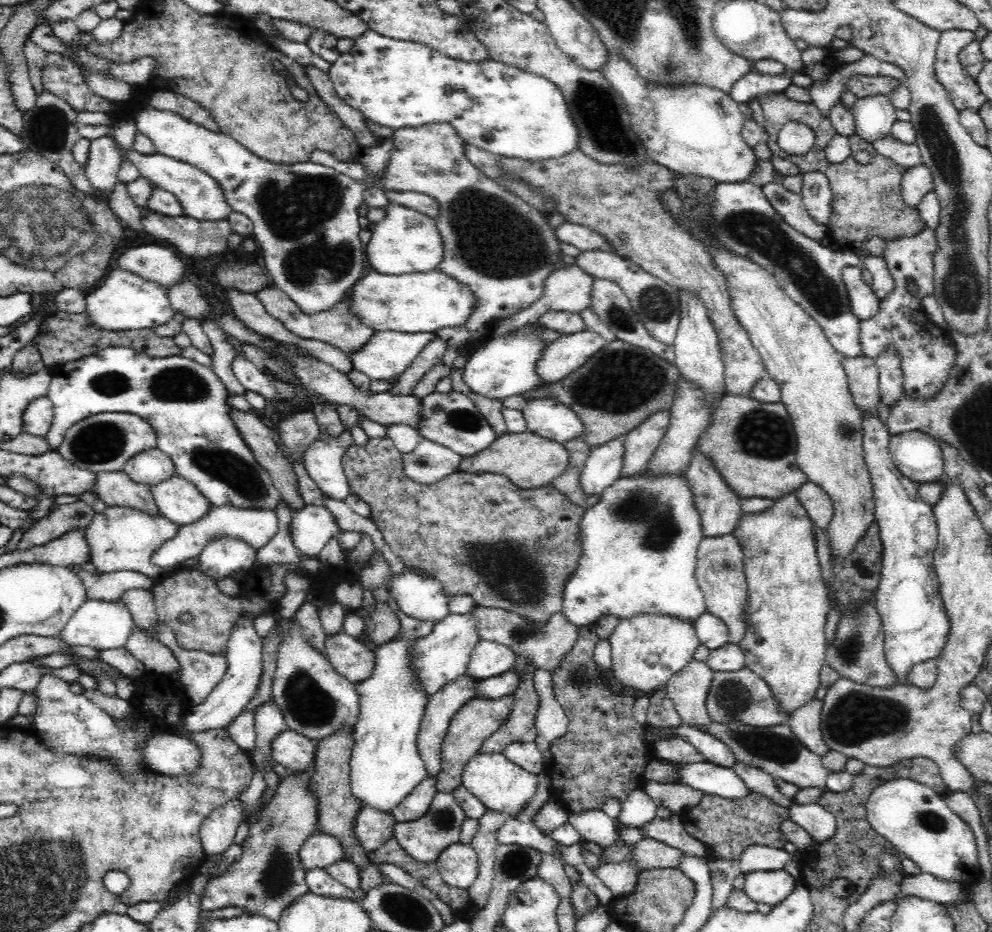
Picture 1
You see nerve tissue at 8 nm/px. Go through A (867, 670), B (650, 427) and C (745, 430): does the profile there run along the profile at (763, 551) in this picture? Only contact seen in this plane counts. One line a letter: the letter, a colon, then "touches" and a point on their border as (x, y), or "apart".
A: touches (824, 653)
B: apart
C: touches (785, 494)

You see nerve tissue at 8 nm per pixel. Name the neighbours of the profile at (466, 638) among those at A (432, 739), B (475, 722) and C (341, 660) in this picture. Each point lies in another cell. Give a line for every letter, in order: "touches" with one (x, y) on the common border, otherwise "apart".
A: touches (447, 684)
B: apart
C: apart

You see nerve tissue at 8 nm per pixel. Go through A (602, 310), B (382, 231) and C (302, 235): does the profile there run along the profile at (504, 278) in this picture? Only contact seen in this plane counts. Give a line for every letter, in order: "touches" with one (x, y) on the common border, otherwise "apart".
A: apart
B: touches (441, 242)
C: touches (343, 174)

